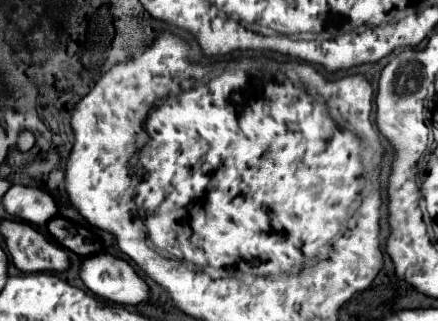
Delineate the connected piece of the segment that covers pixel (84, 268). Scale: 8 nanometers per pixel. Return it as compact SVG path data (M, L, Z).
M105 253L85 257L79 267L79 279L91 293L113 303L139 305L149 299L149 287L135 269L127 261Z

